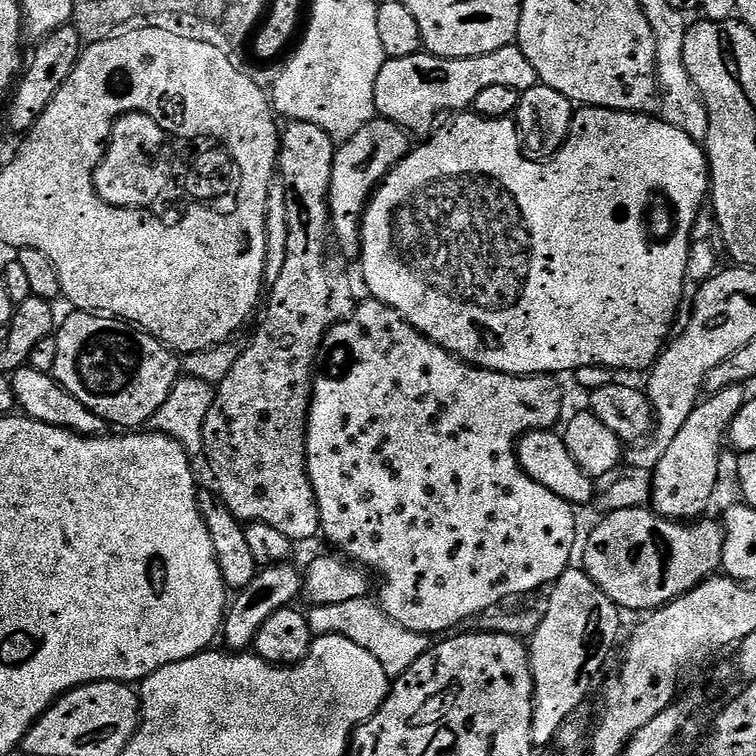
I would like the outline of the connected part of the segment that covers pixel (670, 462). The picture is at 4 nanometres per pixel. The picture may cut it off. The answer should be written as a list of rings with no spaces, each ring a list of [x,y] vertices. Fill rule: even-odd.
[[[736,385],[715,392],[701,399],[690,418],[686,418],[682,430],[678,430],[674,442],[670,442],[666,454],[662,454],[650,472],[650,504],[656,515],[667,516],[669,520],[692,522],[707,513],[704,511],[711,506],[716,483],[720,480],[720,443],[725,443],[728,428],[747,400],[744,391],[741,385]]]

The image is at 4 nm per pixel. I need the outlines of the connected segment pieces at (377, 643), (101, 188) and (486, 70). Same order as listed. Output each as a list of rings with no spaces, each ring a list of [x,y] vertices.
[[[365,598],[354,602],[338,602],[334,606],[312,606],[306,612],[308,625],[313,637],[317,636],[345,636],[350,642],[362,646],[374,658],[382,670],[386,670],[389,678],[395,678],[403,674],[415,660],[422,658],[430,647],[430,640],[423,632],[411,632],[406,630],[398,622],[394,622],[380,607],[375,599]]]
[[[127,112],[112,125],[111,138],[105,154],[95,172],[96,193],[116,208],[121,204],[144,204],[154,200],[168,181],[168,146],[162,132],[144,116],[143,112]]]
[[[519,46],[461,60],[447,60],[421,50],[406,58],[385,59],[378,82],[374,82],[374,102],[377,113],[383,119],[394,122],[413,137],[424,138],[437,127],[443,112],[459,114],[471,109],[474,98],[478,98],[478,94],[489,86],[510,86],[525,92],[536,83],[534,66],[530,66]]]

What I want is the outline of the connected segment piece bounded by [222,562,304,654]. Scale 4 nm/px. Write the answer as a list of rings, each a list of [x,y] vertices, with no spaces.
[[[295,563],[275,564],[269,568],[260,568],[257,571],[254,582],[250,586],[239,589],[235,593],[234,599],[229,603],[222,621],[222,641],[223,647],[233,653],[240,654],[251,649],[256,642],[258,630],[278,610],[289,607],[293,603],[295,596],[301,595],[304,587],[304,577],[301,569],[295,568]]]

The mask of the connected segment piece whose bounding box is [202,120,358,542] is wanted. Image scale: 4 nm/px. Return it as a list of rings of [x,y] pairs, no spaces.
[[[293,120],[287,127],[288,129],[286,127],[283,129],[280,137],[280,154],[278,157],[278,176],[286,186],[286,222],[288,223],[286,263],[282,266],[282,274],[278,274],[278,282],[270,285],[270,291],[266,296],[266,307],[263,309],[263,312],[265,311],[264,317],[262,317],[262,312],[259,317],[259,320],[261,319],[260,325],[257,326],[256,333],[252,336],[252,341],[247,341],[244,344],[244,353],[238,358],[238,362],[234,362],[234,367],[231,368],[230,374],[226,374],[226,378],[215,389],[213,405],[210,406],[209,413],[206,414],[202,456],[203,459],[208,459],[208,464],[212,467],[212,476],[216,479],[215,491],[218,493],[222,503],[230,510],[230,514],[234,514],[234,518],[238,518],[248,524],[274,526],[274,530],[282,530],[282,534],[286,534],[288,540],[299,542],[299,540],[312,540],[315,536],[319,537],[321,535],[318,502],[314,494],[314,486],[308,477],[308,407],[312,404],[314,369],[318,364],[320,344],[323,342],[326,333],[328,333],[328,329],[342,323],[343,320],[347,320],[352,315],[352,311],[356,309],[358,303],[358,296],[352,293],[351,278],[344,272],[335,272],[332,269],[331,262],[328,261],[328,243],[331,245],[334,240],[332,214],[328,211],[328,191],[332,181],[332,167],[334,166],[337,145],[328,137],[326,130],[322,130],[310,122]]]

